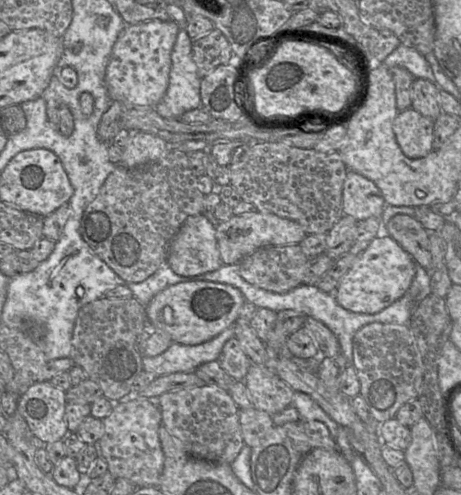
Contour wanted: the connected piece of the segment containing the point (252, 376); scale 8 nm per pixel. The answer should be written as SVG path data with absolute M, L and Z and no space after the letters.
M251 366L243 382L256 409L272 415L293 406L295 391L267 367Z

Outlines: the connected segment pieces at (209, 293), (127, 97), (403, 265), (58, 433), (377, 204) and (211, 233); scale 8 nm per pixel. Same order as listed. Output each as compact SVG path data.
M189 281L167 287L149 302L146 314L149 324L167 333L174 343L198 345L234 326L245 303L235 287L210 281Z
M159 19L125 25L112 48L106 68L105 82L109 96L111 100L119 101L126 107L155 107L162 100L168 88L172 66L171 55L180 25L173 20Z
M392 237L374 238L340 279L334 297L344 309L375 314L403 297L416 274L416 263Z
M40 381L28 387L26 392L19 397L17 413L25 420L34 436L44 443L53 443L64 440L70 433L65 421L67 402L65 391L50 382Z
M348 170L342 190L344 215L357 221L369 217L380 218L386 202L379 188L368 178Z
M202 214L189 216L171 241L166 263L180 276L197 276L223 265L216 228Z

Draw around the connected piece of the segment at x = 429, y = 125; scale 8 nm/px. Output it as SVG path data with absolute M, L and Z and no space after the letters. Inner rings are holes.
M414 108L398 113L393 130L397 143L407 157L423 158L433 150L434 120Z

